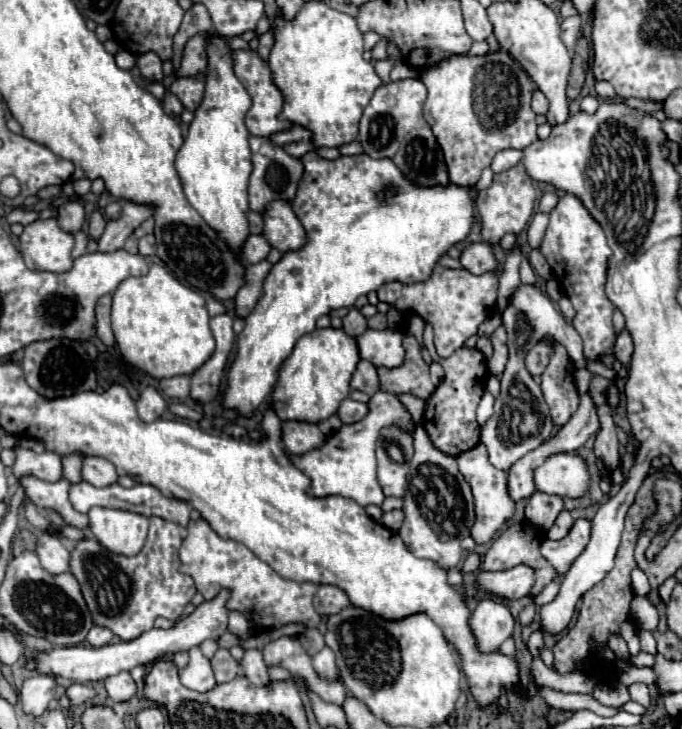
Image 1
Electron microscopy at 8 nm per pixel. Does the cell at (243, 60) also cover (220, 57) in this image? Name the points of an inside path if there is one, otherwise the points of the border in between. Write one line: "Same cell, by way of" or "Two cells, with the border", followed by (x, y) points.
Two cells, with the border (231, 50), (234, 74), (246, 87), (252, 99), (251, 108), (245, 117), (245, 125), (251, 136)

